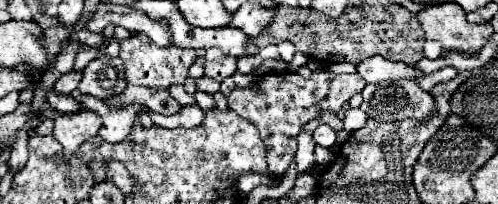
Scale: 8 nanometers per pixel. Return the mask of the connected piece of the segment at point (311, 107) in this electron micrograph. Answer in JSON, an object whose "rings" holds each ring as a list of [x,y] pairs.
{"rings":[[[315,69],[309,79],[299,73],[269,73],[259,77],[251,87],[235,87],[227,97],[229,107],[250,120],[258,129],[265,149],[267,149],[267,165],[273,175],[283,175],[295,157],[299,127],[315,119],[321,109],[323,111],[339,111],[349,97],[361,93],[365,81],[359,73],[353,75],[335,75],[329,69]]]}

